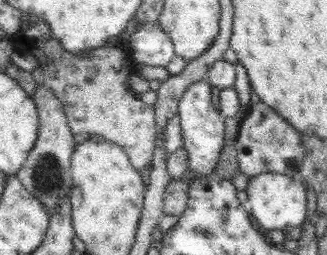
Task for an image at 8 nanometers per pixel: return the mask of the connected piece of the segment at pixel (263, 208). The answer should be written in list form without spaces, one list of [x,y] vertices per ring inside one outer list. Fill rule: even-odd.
[[[265,172],[250,177],[246,193],[251,214],[265,232],[282,230],[284,232],[302,226],[307,214],[307,188],[302,185],[297,176],[287,176],[276,172]]]

